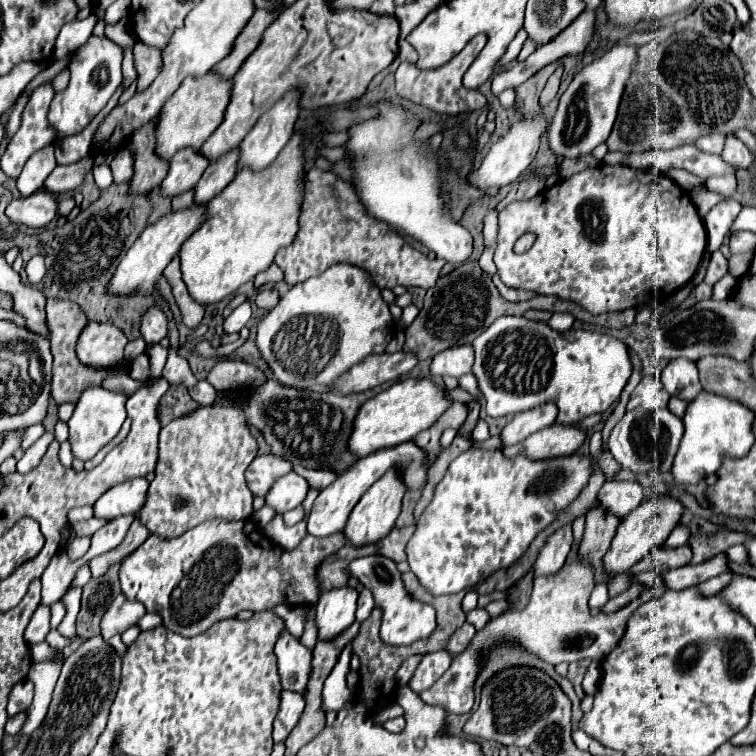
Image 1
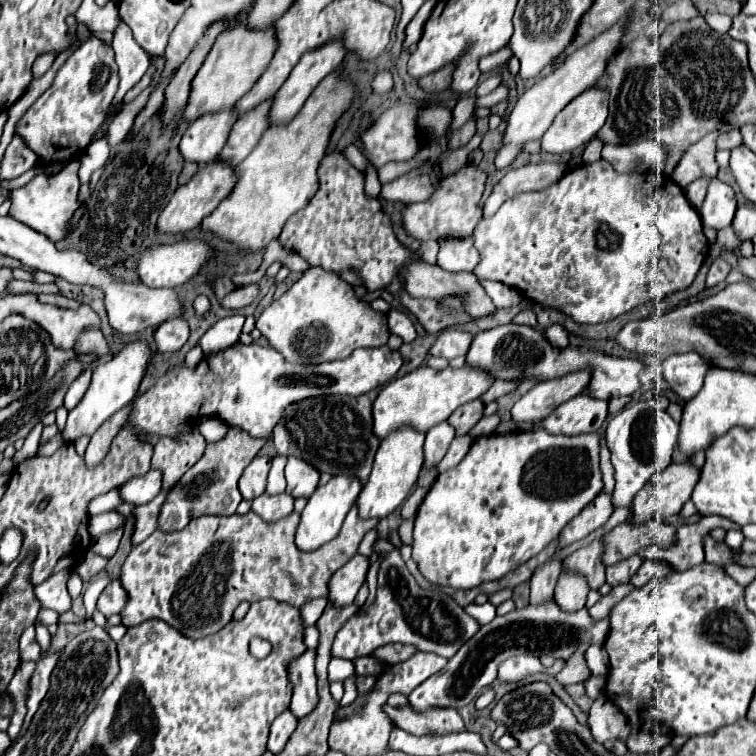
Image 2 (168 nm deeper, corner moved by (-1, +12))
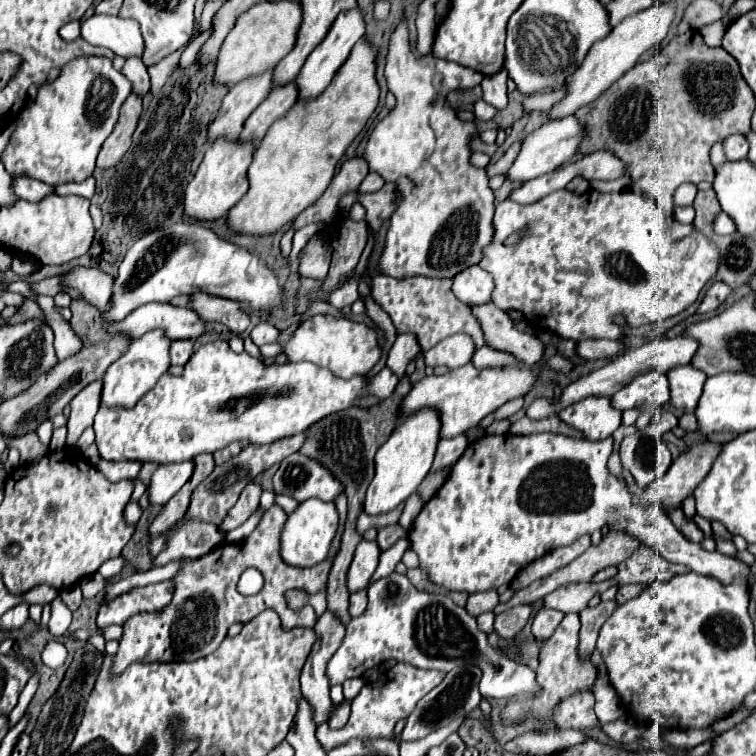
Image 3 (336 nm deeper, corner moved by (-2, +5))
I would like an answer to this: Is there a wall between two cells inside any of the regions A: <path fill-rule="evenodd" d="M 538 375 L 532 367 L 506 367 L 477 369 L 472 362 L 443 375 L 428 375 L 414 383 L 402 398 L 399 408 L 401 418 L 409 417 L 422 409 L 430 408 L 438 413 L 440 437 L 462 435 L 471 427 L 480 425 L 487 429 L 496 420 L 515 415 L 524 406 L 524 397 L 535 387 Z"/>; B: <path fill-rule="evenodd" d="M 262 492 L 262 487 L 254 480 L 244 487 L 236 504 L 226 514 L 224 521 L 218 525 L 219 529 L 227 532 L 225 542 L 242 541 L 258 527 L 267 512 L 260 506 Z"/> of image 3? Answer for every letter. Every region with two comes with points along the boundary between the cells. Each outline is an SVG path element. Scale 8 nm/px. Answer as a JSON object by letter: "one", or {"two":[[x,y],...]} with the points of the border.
{"A":{"two":[[524,396],[515,396],[506,400],[490,412],[479,424]]},"B":{"two":[[259,505],[241,524],[227,532]]}}

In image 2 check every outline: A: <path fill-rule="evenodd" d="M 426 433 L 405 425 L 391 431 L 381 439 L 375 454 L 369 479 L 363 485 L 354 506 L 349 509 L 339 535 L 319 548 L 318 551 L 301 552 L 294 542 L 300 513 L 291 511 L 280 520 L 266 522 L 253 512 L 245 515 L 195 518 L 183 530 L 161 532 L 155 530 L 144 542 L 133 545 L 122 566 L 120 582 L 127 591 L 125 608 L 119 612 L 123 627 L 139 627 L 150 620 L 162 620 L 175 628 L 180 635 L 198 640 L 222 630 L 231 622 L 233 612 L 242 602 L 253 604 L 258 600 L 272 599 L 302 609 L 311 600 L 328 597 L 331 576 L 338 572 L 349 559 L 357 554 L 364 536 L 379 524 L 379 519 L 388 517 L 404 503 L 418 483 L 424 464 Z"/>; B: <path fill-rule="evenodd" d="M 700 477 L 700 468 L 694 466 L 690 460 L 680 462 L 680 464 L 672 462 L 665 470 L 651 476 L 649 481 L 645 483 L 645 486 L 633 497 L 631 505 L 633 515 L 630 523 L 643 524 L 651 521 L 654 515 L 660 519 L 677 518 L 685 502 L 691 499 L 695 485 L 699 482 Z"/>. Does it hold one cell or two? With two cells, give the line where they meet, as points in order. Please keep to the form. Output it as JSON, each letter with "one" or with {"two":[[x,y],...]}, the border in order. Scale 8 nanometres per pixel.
{"A":{"two":[[356,502],[357,512],[363,518],[378,519]]},"B":"one"}

